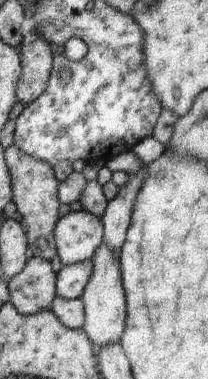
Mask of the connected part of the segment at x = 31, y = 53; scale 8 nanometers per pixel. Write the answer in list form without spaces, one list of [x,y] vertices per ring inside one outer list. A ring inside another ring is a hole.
[[[34,30],[27,33],[21,41],[19,54],[22,69],[16,86],[17,102],[32,103],[44,93],[53,66],[56,48]]]

